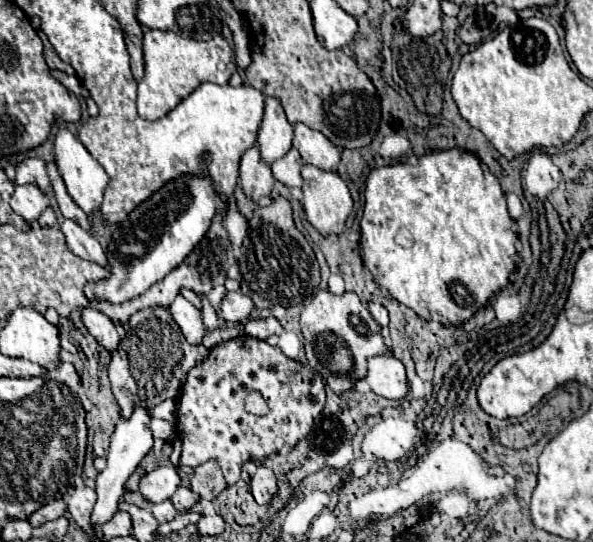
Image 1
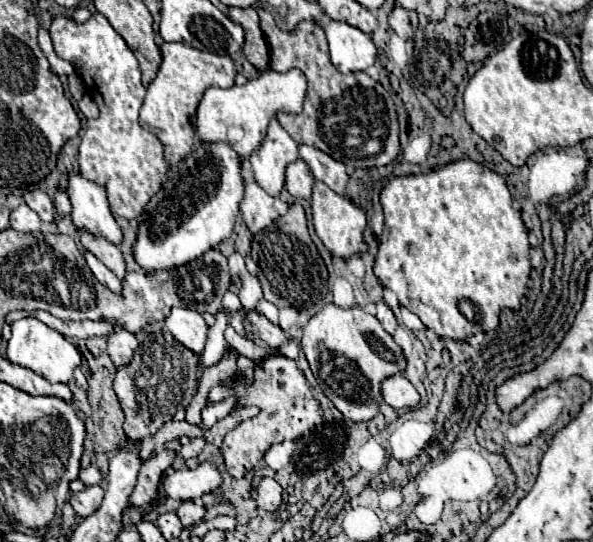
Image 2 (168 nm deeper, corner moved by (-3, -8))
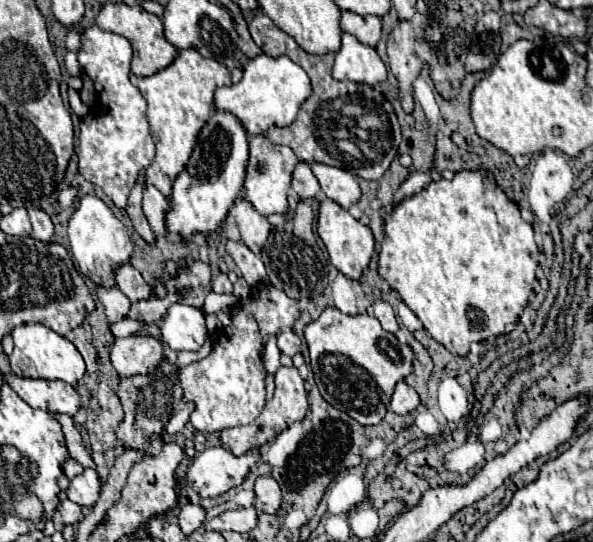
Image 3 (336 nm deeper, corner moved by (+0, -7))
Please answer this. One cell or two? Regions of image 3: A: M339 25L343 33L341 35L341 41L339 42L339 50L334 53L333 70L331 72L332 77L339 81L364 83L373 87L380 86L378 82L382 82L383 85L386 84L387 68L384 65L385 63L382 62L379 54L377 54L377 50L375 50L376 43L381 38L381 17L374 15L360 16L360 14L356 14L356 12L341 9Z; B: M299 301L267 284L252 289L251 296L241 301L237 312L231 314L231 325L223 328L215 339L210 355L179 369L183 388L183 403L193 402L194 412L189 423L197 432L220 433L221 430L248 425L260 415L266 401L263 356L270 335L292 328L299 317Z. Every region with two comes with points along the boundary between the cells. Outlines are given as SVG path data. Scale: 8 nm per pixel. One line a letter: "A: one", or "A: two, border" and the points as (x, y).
A: two, border (343, 32), (352, 33), (363, 43), (374, 47)
B: one

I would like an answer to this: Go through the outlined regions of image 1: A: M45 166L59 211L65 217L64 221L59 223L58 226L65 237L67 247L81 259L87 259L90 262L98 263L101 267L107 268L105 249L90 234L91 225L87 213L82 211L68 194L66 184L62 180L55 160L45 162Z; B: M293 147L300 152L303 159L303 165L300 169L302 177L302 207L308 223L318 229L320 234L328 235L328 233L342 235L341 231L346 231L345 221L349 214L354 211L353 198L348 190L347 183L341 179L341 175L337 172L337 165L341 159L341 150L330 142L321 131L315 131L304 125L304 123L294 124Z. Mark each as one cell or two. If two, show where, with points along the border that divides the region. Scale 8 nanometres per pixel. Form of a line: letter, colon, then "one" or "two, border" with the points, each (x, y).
A: two, border (65, 219), (71, 218), (88, 231)
B: two, border (304, 163), (313, 164), (324, 170), (336, 170)

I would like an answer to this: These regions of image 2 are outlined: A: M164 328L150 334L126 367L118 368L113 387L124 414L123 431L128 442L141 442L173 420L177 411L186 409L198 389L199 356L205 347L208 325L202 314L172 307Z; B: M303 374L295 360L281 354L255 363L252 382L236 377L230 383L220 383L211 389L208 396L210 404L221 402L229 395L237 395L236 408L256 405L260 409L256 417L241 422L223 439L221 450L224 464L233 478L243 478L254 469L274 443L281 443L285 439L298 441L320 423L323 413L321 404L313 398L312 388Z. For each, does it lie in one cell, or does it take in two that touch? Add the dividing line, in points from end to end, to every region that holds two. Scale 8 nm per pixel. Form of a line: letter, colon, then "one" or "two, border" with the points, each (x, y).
A: two, border (164, 328), (178, 342), (198, 356)
B: one

